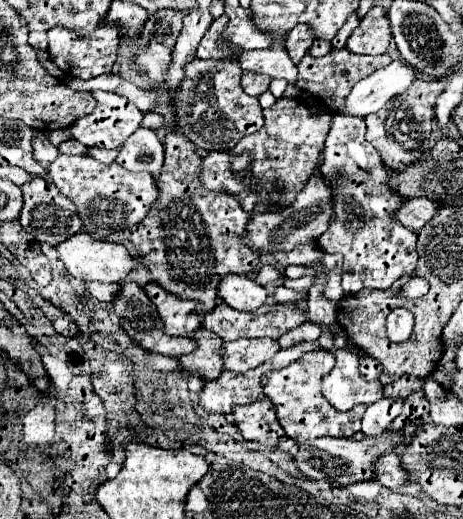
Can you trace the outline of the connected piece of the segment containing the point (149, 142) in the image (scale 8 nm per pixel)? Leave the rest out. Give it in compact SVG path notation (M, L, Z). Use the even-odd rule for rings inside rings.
M138 127L122 145L116 163L128 171L146 171L158 179L164 163L164 145L158 141L154 129Z

